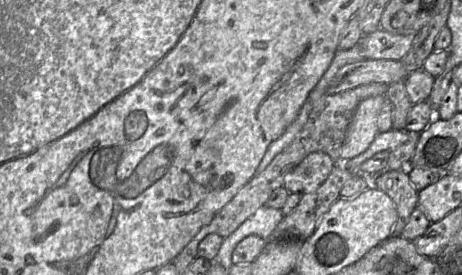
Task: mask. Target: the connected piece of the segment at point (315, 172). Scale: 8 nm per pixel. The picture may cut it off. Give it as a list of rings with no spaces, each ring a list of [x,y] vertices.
[[[312,152],[285,176],[283,186],[289,193],[313,192],[328,178],[336,163],[325,152]]]

